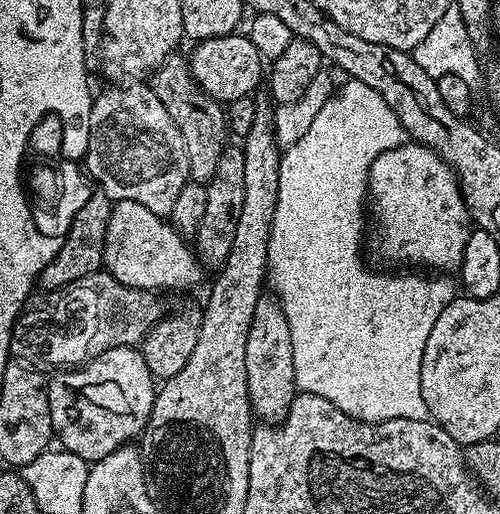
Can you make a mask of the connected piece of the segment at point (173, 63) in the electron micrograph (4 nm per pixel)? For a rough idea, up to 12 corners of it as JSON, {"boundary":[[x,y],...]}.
{"boundary":[[180,52],[150,85],[182,132],[191,181],[206,184],[230,138],[225,107]]}

